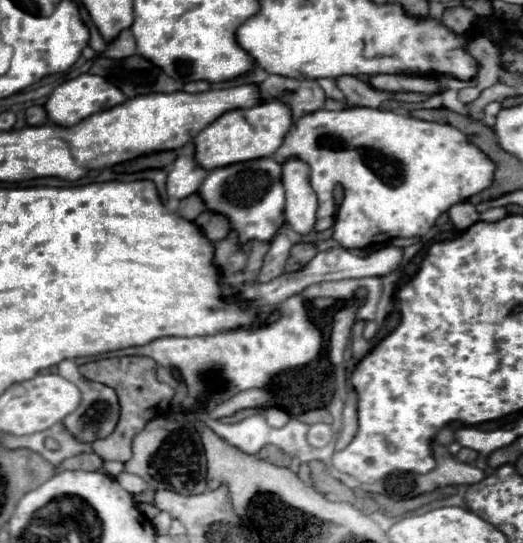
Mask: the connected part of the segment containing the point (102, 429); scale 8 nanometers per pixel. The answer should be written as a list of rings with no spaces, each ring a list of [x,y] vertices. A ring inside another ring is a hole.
[[[71,359],[61,361],[57,369],[59,369],[61,377],[65,377],[67,381],[73,381],[81,389],[81,393],[83,393],[83,401],[77,407],[77,411],[73,411],[69,417],[63,419],[67,431],[73,433],[79,441],[85,441],[85,443],[91,443],[95,439],[103,439],[103,437],[111,435],[115,425],[117,425],[117,421],[119,421],[119,401],[117,401],[115,391],[111,387],[107,387],[107,385],[101,385],[101,383],[85,379]]]

